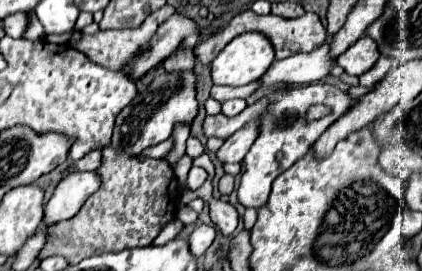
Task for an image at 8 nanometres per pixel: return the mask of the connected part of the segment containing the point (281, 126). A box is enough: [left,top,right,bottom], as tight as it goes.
[202,84,354,208]

